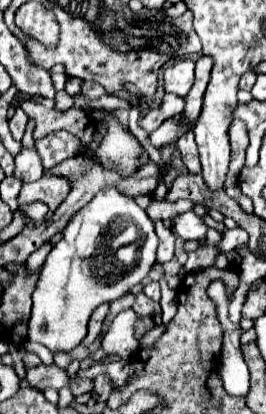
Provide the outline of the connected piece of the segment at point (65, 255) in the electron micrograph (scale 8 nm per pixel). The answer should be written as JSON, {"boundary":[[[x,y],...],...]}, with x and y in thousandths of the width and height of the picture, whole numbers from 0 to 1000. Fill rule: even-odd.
{"boundary":[[[395,454],[380,464],[357,469],[357,478],[312,498],[289,517],[274,517],[267,536],[244,546],[229,580],[207,589],[207,599],[192,604],[192,614],[177,618],[169,638],[162,638],[162,657],[139,676],[139,696],[124,705],[124,754],[117,754],[117,773],[109,773],[109,826],[147,826],[162,836],[177,836],[199,855],[214,850],[267,850],[282,836],[297,836],[297,826],[320,816],[320,792],[335,778],[335,763],[350,758],[350,749],[395,729],[425,729],[440,720],[455,720],[462,710],[477,710],[500,691],[530,686],[530,676],[560,662],[568,643],[583,638],[583,604],[590,604],[590,565],[575,556],[575,536],[560,531],[553,512],[530,507],[500,478],[470,473],[447,454]],[[500,541],[530,565],[530,589],[515,599],[515,618],[500,643],[462,643],[462,647],[432,647],[432,657],[395,652],[402,662],[380,667],[372,662],[372,633],[395,633],[380,623],[395,623],[410,614],[410,580],[417,570],[447,565],[462,556],[462,546]]]}

